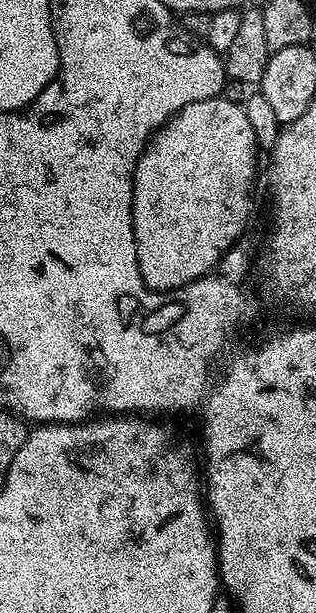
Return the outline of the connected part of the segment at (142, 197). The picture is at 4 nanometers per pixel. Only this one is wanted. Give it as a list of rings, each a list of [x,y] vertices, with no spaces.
[[[220,95],[190,103],[154,134],[137,161],[133,177],[137,265],[148,288],[170,292],[202,278],[239,242],[252,213],[258,152],[260,146],[245,108]]]

